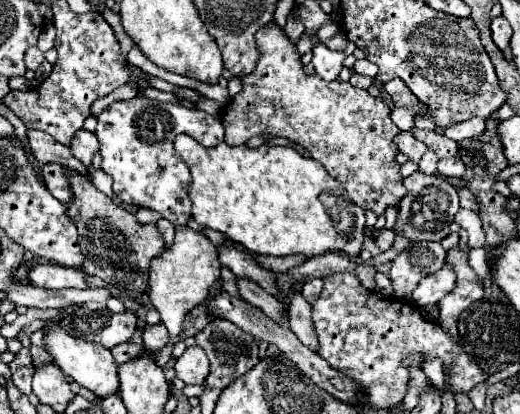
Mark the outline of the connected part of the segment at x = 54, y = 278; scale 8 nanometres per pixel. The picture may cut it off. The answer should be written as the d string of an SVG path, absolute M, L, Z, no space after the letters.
M38 264L28 274L30 284L40 288L88 288L88 280L84 270L80 268L68 268L58 264Z

